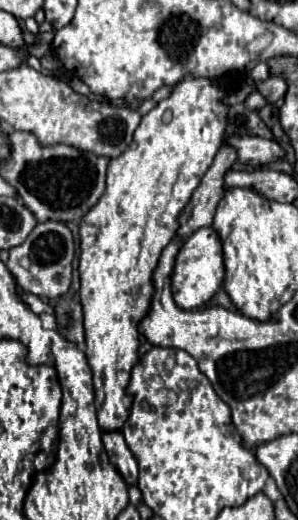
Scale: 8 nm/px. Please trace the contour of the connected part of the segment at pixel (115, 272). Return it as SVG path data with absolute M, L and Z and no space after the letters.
M185 77L177 83L169 99L159 101L159 105L149 111L133 135L133 143L117 159L109 161L107 169L107 189L99 203L81 219L81 255L79 255L79 275L81 275L81 305L83 315L87 315L85 327L85 355L93 371L95 385L95 409L99 427L103 431L121 429L129 417L131 397L125 393L129 383L129 371L137 363L139 333L137 323L149 311L153 295L153 269L161 251L177 233L177 219L181 209L189 203L193 191L201 183L205 171L211 167L215 153L223 145L227 127L227 105L221 103L225 89L233 89L233 77L223 77L221 85L213 85L211 79Z

